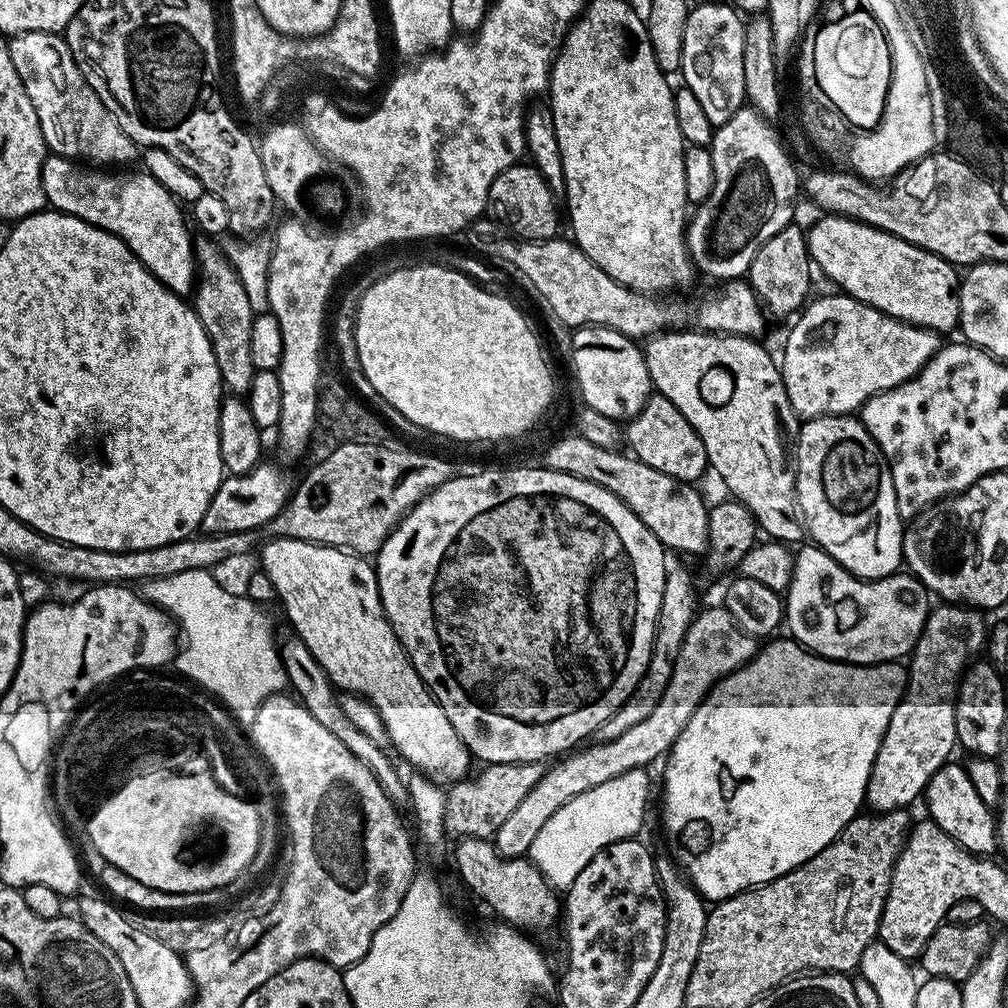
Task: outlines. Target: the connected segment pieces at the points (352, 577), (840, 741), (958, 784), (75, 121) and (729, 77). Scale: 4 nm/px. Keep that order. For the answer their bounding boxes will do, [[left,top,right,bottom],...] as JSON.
[[259,538,474,786],[664,638,908,902],[922,762,998,857],[8,32,138,166],[679,3,745,126]]

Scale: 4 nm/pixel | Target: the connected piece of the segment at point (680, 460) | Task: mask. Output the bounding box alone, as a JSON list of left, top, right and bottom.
[626,394,709,482]

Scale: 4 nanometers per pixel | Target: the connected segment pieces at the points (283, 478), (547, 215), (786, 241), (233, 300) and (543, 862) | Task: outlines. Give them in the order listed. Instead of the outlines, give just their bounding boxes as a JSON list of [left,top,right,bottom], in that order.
[[200,462,294,534],[488,162,560,240],[746,222,814,317],[194,238,258,397],[527,768,652,888]]

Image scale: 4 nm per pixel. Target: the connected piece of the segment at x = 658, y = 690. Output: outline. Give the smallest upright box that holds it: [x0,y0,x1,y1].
[595,554,698,742]

